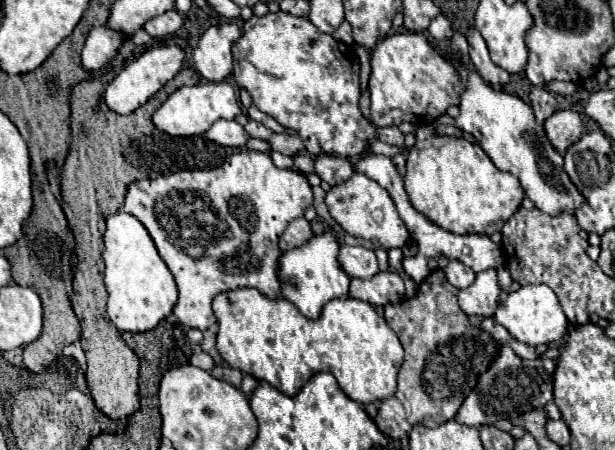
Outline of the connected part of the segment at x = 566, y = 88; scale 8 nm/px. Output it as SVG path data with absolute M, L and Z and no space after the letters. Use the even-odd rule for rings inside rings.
M552 80L552 82L548 82L546 84L546 88L550 90L550 92L554 92L554 94L572 94L572 92L576 92L576 84L574 82L560 82L560 80Z

